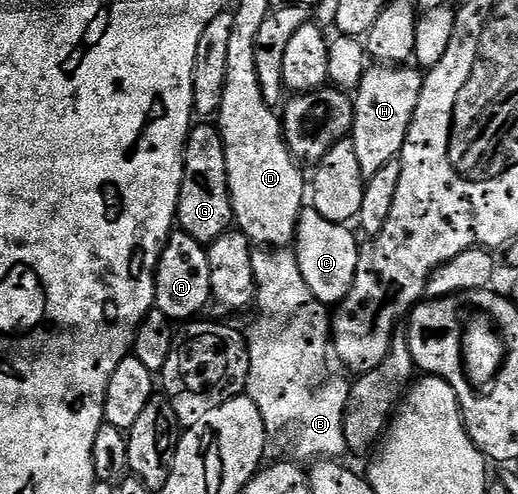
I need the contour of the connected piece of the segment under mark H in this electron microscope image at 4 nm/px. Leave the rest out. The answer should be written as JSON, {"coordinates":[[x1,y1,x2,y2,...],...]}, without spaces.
{"coordinates":[[373,64,363,76,353,98,353,129,351,137,359,156,363,176,370,178,392,158,398,157,407,140,409,125,419,104,423,74,405,64]]}

